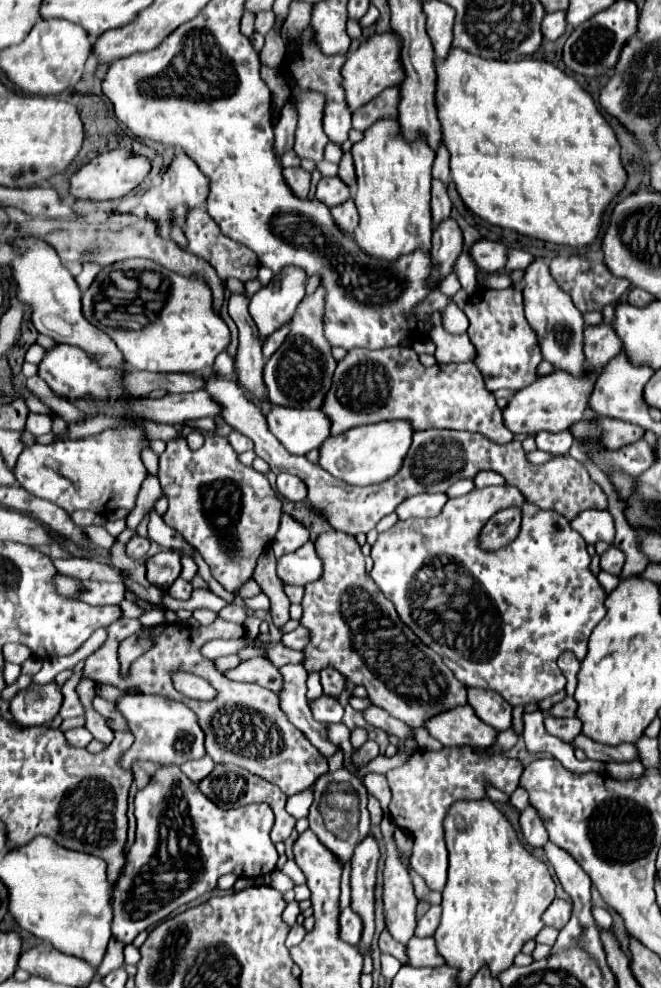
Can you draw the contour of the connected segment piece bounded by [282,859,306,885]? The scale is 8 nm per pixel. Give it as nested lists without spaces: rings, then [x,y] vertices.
[[[286,861],[286,865],[282,867],[282,873],[286,873],[296,885],[304,885],[306,883],[306,879],[304,879],[304,873],[300,871],[300,867],[296,867],[296,863],[294,861]]]

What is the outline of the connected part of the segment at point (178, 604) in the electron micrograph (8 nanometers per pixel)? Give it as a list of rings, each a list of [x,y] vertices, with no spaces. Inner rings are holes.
[[[196,589],[192,593],[192,597],[186,599],[186,601],[176,601],[176,599],[170,599],[168,595],[164,595],[164,607],[170,607],[172,611],[178,611],[178,609],[188,609],[188,611],[212,609],[212,611],[220,611],[226,605],[228,603],[222,597],[218,597],[216,593],[212,593],[210,589]]]

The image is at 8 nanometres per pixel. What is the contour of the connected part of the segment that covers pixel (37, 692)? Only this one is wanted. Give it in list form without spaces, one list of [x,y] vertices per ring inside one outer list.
[[[56,683],[28,685],[10,701],[10,713],[24,727],[48,725],[58,715],[62,703],[64,695]]]

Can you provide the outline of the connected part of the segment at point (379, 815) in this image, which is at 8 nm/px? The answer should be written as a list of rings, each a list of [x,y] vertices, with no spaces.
[[[369,795],[367,808],[370,813],[371,825],[379,825],[383,818],[383,811],[379,801]]]

